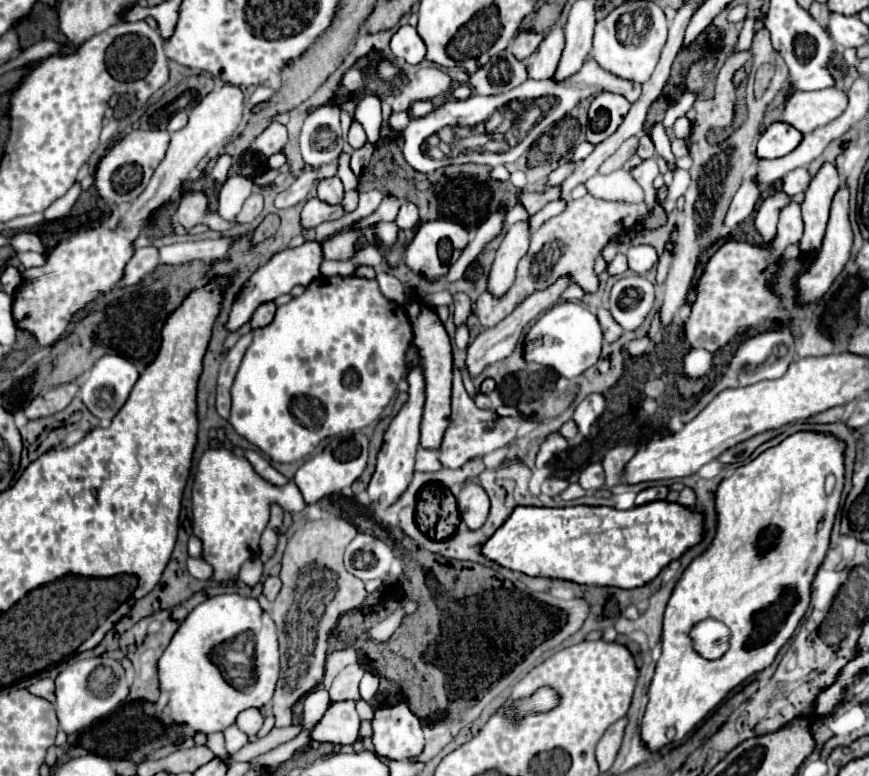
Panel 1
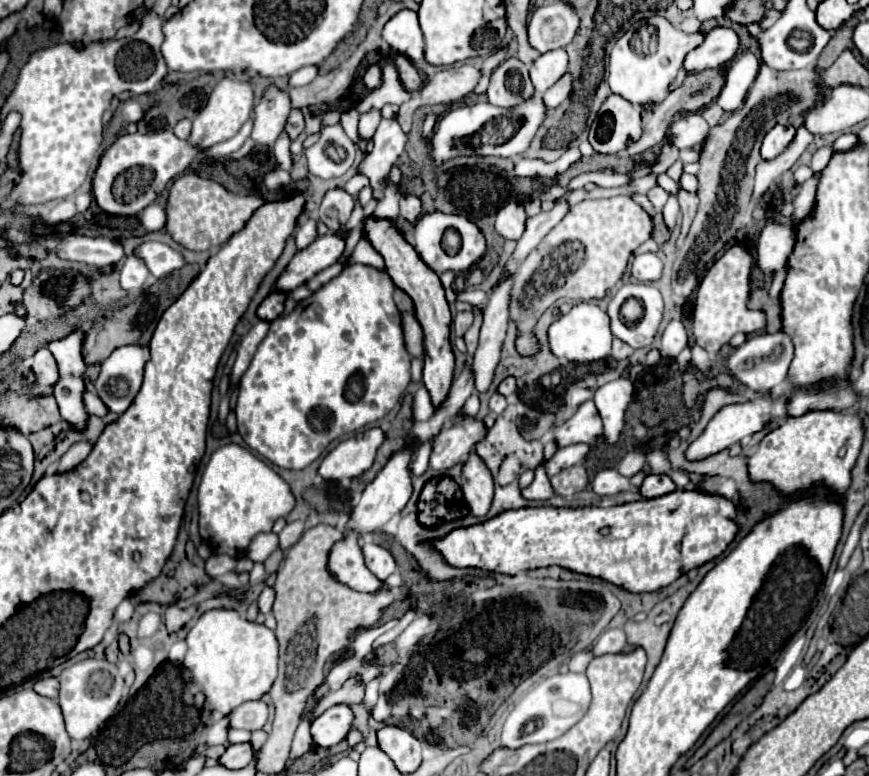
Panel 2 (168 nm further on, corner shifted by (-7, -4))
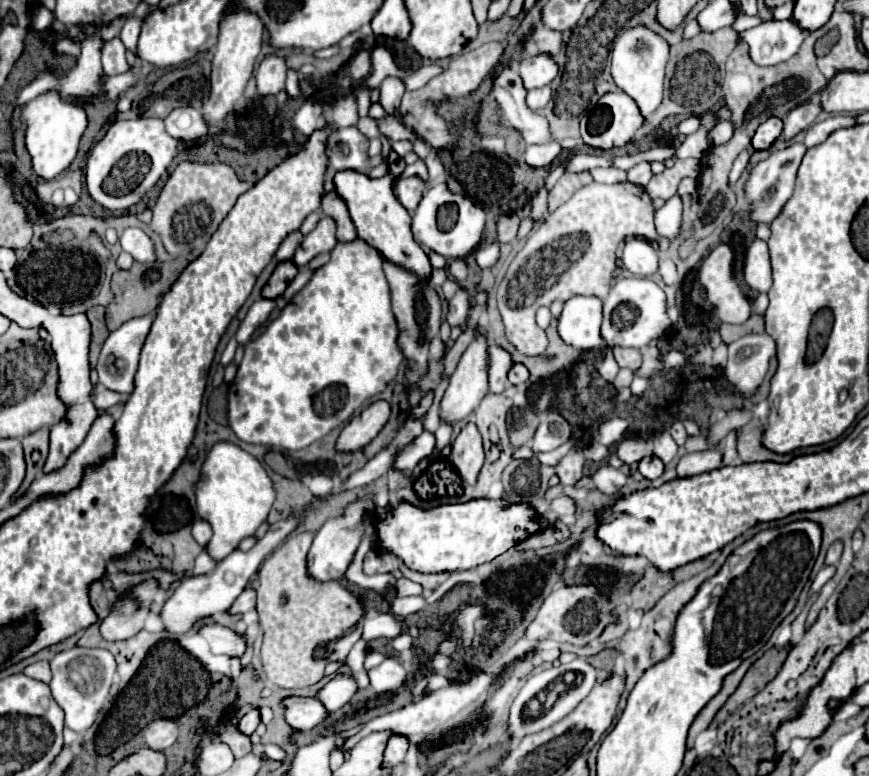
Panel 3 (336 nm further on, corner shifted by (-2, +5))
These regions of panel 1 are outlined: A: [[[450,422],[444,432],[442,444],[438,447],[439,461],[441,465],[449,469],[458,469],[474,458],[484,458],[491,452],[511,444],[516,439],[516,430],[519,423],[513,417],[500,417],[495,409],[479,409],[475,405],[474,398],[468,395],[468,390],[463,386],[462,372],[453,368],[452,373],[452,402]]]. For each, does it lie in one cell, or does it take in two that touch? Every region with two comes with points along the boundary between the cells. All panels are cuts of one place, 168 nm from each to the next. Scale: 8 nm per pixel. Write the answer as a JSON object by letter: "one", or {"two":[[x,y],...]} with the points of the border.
{"A":"one"}

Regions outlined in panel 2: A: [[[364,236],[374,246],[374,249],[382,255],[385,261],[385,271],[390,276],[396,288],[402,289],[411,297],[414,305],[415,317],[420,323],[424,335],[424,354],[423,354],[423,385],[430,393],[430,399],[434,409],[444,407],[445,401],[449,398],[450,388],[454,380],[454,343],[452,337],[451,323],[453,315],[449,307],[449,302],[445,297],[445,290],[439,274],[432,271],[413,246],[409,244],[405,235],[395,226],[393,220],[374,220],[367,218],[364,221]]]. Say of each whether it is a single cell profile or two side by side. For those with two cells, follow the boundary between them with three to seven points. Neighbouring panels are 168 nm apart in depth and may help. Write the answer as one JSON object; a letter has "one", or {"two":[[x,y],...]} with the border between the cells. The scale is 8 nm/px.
{"A":"one"}

